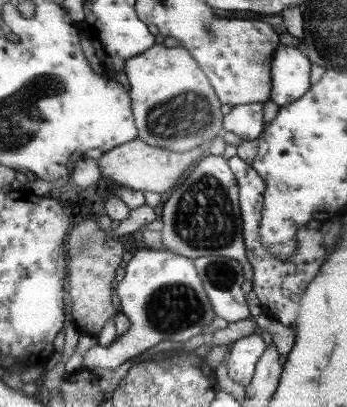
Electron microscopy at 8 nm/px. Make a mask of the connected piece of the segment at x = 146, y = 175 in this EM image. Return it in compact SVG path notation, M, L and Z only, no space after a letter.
M137 138L103 153L99 159L99 164L103 168L102 186L105 183L112 183L138 192L165 193L167 189L173 189L173 185L177 185L185 169L195 163L203 152L207 152L206 148L207 146L197 146L186 152L175 152L151 146Z

